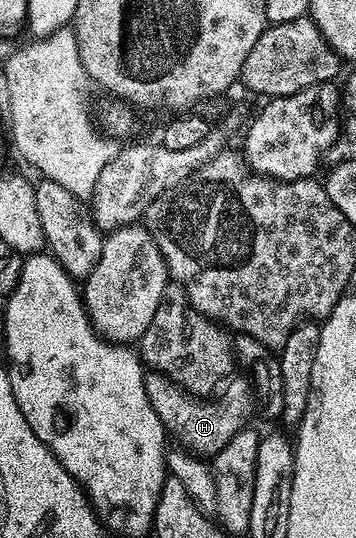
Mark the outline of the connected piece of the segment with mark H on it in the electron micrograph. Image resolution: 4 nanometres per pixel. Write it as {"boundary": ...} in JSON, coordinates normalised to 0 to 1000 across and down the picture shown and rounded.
{"boundary":[[[413,688],[404,690],[402,701],[407,732],[419,732],[419,755],[441,762],[441,777],[452,777],[461,797],[489,816],[494,810],[506,818],[494,820],[537,846],[598,851],[632,833],[643,814],[654,814],[654,807],[697,794],[702,783],[694,779],[705,773],[705,751],[711,753],[711,716],[691,697],[671,697],[640,704],[632,719],[601,740],[542,736],[449,691]]]}

